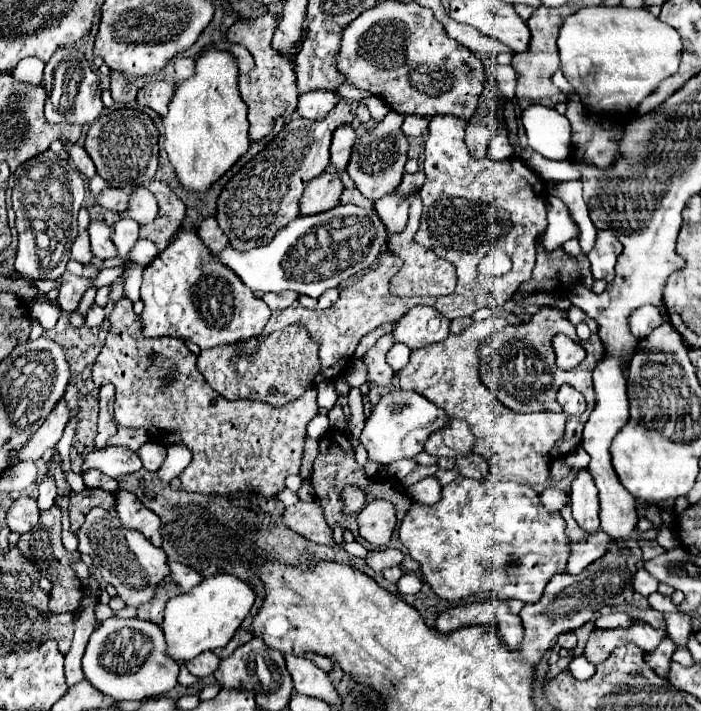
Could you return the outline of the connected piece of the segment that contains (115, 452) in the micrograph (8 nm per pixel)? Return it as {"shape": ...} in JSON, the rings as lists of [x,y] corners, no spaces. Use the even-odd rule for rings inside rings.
{"shape":[[[105,447],[105,449],[95,449],[85,455],[81,473],[89,469],[99,469],[101,473],[109,477],[121,477],[121,475],[135,473],[141,467],[143,467],[141,457],[135,451],[121,449],[121,447]]]}

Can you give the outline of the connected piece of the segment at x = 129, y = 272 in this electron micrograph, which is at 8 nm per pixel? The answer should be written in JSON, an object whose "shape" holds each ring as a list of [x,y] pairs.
{"shape":[[[127,263],[125,267],[127,267],[125,273],[123,273],[123,279],[125,279],[125,297],[129,297],[135,303],[135,301],[139,301],[139,287],[141,287],[141,279],[143,279],[143,269],[145,267],[131,265],[131,263]]]}

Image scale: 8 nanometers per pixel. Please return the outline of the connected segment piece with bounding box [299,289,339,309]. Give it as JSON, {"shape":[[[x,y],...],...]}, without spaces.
{"shape":[[[329,289],[329,291],[325,291],[319,299],[309,299],[309,297],[301,295],[299,301],[301,301],[303,305],[307,305],[309,309],[325,309],[325,307],[329,307],[329,305],[333,305],[333,303],[337,301],[337,295],[339,295],[339,289]]]}

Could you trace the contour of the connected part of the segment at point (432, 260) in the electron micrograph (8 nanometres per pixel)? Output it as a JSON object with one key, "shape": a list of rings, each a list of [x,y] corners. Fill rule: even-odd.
{"shape":[[[415,191],[415,193],[409,195],[409,223],[407,223],[405,231],[399,233],[399,235],[395,235],[395,237],[391,237],[389,243],[387,243],[387,247],[391,251],[395,251],[403,259],[403,267],[395,275],[395,287],[399,287],[401,295],[433,295],[433,297],[437,297],[437,295],[449,295],[455,289],[455,281],[457,281],[453,265],[449,261],[437,257],[431,249],[425,249],[425,247],[413,243],[413,235],[419,229],[421,209],[423,209],[421,197]]]}

